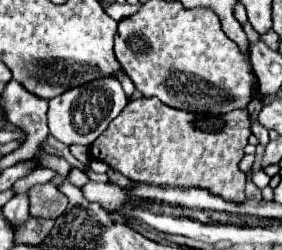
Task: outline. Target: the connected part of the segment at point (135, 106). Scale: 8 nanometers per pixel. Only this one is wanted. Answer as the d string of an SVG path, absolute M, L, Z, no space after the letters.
M139 98L129 100L121 114L109 124L109 128L91 144L91 156L95 160L107 162L111 168L119 170L133 182L147 182L147 184L169 184L169 186L201 186L225 196L225 200L243 200L245 198L245 172L241 172L239 162L243 158L243 148L247 138L251 136L251 122L249 112L233 110L219 116L201 116L195 112L175 110L167 104L161 104L157 98Z

